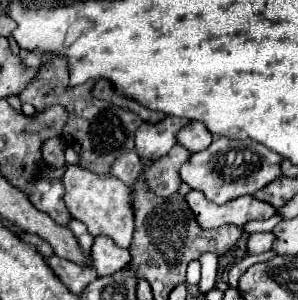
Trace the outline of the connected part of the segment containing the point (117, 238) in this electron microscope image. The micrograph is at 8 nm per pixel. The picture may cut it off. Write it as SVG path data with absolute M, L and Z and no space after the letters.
M68 165L62 175L62 183L66 187L64 203L74 219L82 221L94 237L108 235L118 247L130 247L134 235L134 211L128 203L130 191L124 183L120 183L120 179L96 175L78 165Z

